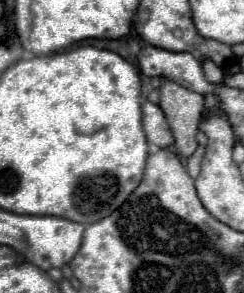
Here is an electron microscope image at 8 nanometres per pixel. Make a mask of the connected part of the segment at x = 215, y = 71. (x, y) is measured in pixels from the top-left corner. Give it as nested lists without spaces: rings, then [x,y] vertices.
[[[211,60],[203,62],[203,72],[211,84],[223,84],[223,70],[217,64],[213,64]]]

